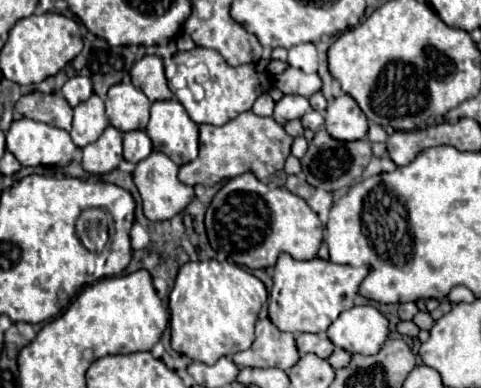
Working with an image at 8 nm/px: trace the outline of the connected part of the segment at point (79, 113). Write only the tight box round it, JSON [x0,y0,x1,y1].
[70,93,108,147]

